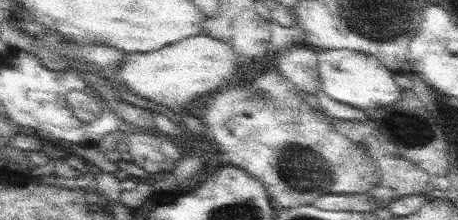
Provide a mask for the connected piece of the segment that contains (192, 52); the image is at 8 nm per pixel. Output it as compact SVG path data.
M198 34L178 44L160 48L158 52L126 56L124 64L116 72L116 80L120 86L126 86L134 96L140 96L142 100L154 102L158 106L166 106L174 114L180 114L184 104L194 100L194 96L218 92L222 86L228 84L226 80L238 78L240 62L242 60L230 48L230 44L206 34Z

